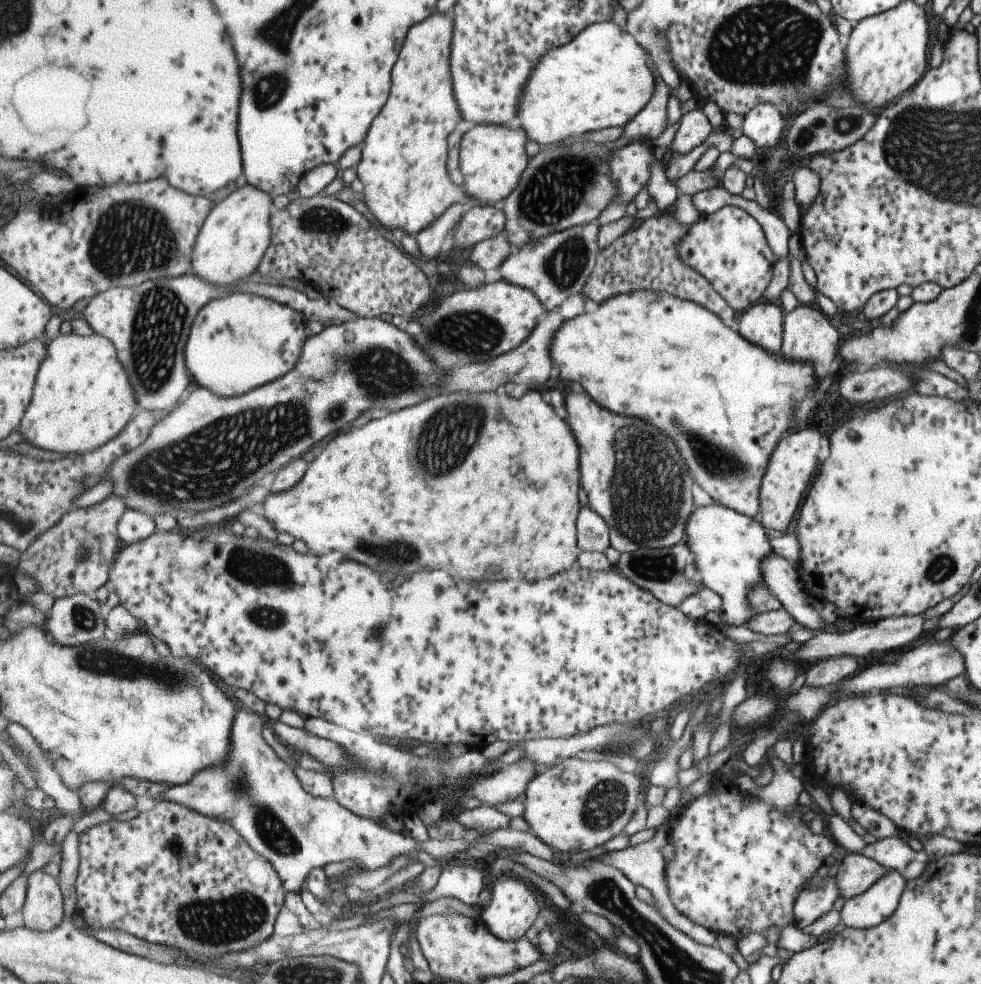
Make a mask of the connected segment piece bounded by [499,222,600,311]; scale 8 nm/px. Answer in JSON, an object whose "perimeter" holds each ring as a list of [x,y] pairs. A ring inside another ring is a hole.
{"perimeter":[[[595,222],[577,225],[545,239],[530,241],[525,247],[514,247],[514,253],[499,270],[501,279],[531,289],[548,311],[561,306],[569,296],[581,293],[590,280],[589,276],[594,274],[600,255],[597,246],[599,227]]]}

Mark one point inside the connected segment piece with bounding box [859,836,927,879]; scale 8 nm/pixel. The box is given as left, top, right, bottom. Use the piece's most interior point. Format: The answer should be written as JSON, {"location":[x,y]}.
{"location":[891,853]}

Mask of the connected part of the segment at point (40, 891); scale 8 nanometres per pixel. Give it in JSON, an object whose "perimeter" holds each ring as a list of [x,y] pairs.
{"perimeter":[[[32,872],[28,876],[28,891],[23,908],[25,926],[42,931],[55,930],[66,917],[64,894],[57,878],[45,872]]]}

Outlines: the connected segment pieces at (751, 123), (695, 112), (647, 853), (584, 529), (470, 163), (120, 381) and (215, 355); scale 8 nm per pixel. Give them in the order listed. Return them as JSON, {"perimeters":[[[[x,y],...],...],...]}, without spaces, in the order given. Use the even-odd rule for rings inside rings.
{"perimeters":[[[[759,103],[753,106],[742,120],[742,134],[763,152],[770,149],[785,130],[782,116],[771,103]]],[[[691,107],[679,122],[679,128],[668,148],[666,157],[674,152],[687,154],[692,148],[699,146],[711,131],[713,131],[711,123],[702,109]]],[[[665,821],[656,827],[656,833],[651,839],[639,843],[638,845],[628,846],[621,850],[613,850],[607,853],[603,853],[600,856],[596,856],[591,859],[585,859],[580,865],[576,867],[587,868],[594,862],[601,862],[601,864],[608,864],[615,868],[621,869],[623,874],[626,874],[631,882],[635,883],[635,886],[643,886],[647,888],[653,898],[656,901],[656,907],[660,910],[660,913],[671,923],[673,923],[681,932],[685,932],[689,938],[695,943],[705,946],[716,946],[716,934],[711,931],[691,922],[689,918],[682,915],[677,907],[673,904],[673,899],[670,895],[670,888],[668,887],[668,876],[666,875],[666,862],[665,856],[663,856],[663,848],[670,842],[670,824],[671,822]]],[[[583,505],[578,516],[579,548],[605,553],[612,546],[607,521],[591,505]]],[[[477,124],[471,130],[468,130],[461,140],[460,146],[460,170],[459,177],[466,186],[465,194],[468,200],[477,200],[479,205],[497,205],[501,206],[508,196],[519,186],[526,168],[530,164],[531,158],[525,150],[528,137],[527,131],[517,125],[494,125],[494,124]]],[[[60,334],[51,341],[34,396],[18,427],[23,440],[63,456],[92,453],[114,440],[141,410],[113,341],[101,334]]],[[[229,294],[207,303],[195,317],[191,340],[187,344],[186,365],[194,386],[203,387],[219,396],[241,396],[280,379],[298,366],[308,339],[309,322],[297,310],[271,298],[255,294]]]]}

